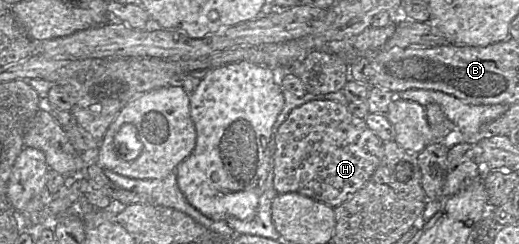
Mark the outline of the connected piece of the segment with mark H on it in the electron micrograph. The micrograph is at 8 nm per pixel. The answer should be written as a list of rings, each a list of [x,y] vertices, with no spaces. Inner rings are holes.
[[[311,100],[291,110],[275,133],[273,186],[278,194],[296,192],[321,201],[333,208],[361,189],[382,159],[380,138],[370,130],[365,119],[352,115],[346,106],[331,100]]]

